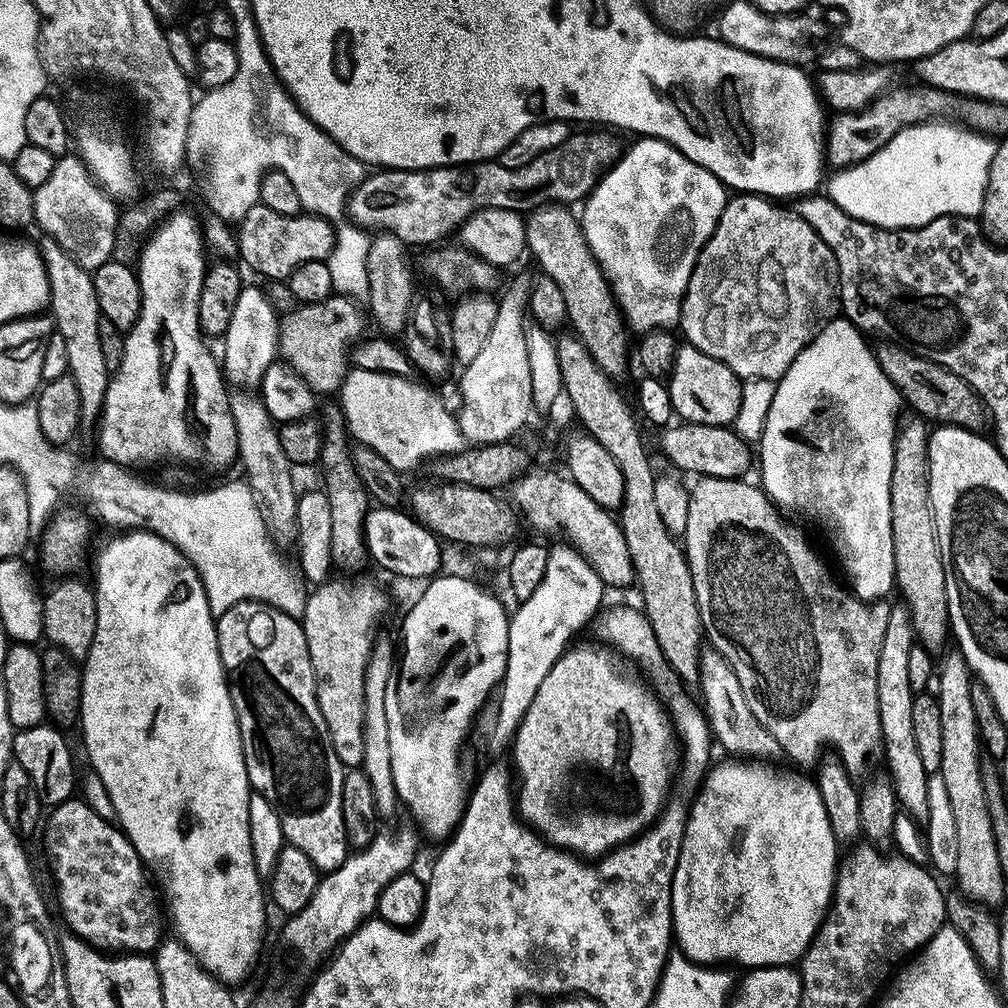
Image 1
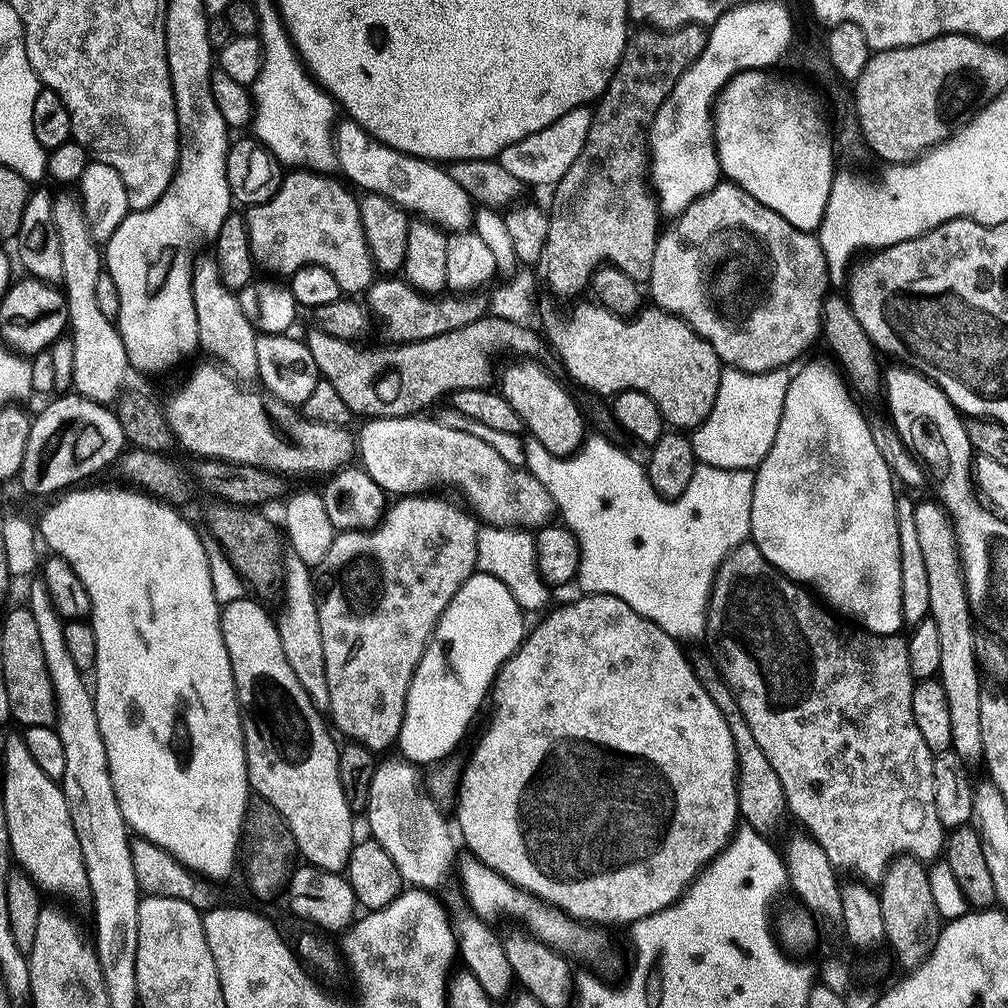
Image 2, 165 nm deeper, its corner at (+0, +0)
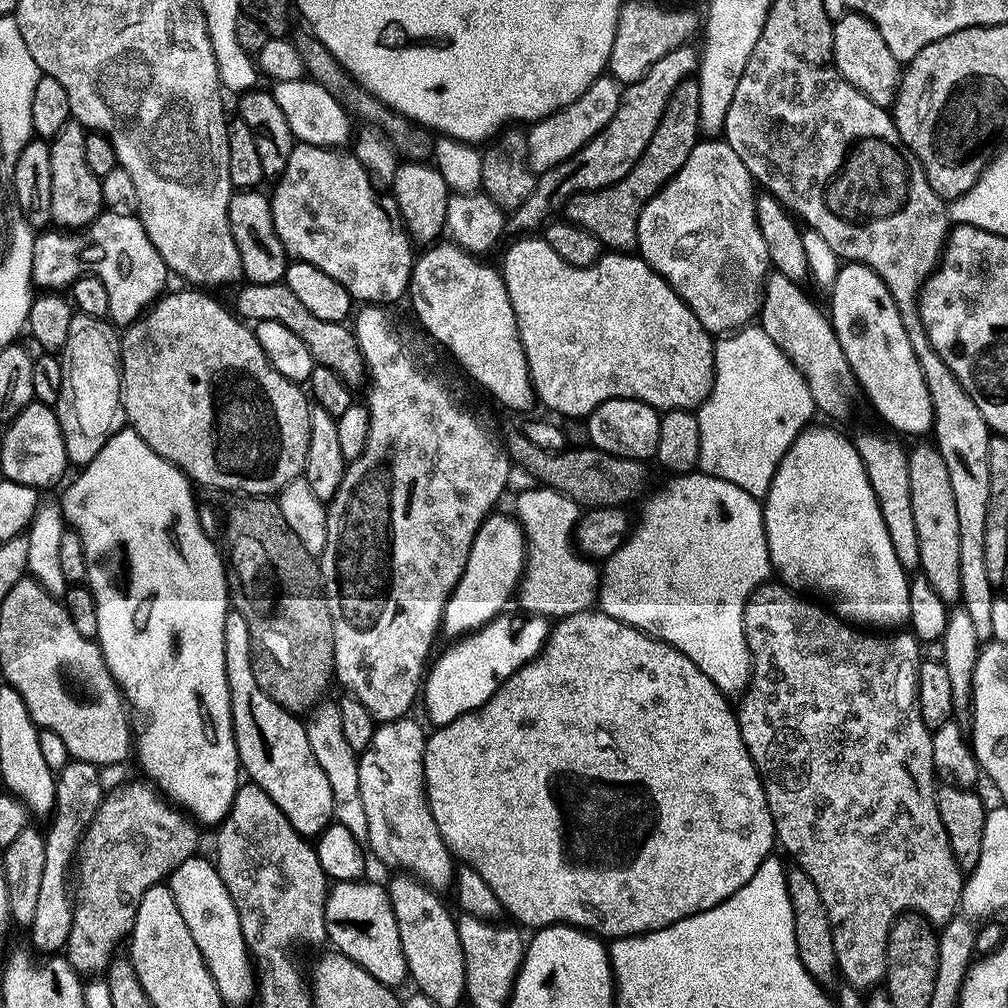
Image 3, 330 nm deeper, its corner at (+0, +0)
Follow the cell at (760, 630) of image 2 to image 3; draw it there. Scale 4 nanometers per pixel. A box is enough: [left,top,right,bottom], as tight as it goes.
[738,582,966,990]

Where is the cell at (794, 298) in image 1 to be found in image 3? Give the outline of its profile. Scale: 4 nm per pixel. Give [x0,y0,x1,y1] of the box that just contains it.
[638,138,772,334]

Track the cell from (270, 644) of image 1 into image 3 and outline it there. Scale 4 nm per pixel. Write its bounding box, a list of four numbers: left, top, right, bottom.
[226,610,336,838]

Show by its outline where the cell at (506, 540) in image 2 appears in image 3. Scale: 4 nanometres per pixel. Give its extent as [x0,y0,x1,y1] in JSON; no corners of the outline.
[514,486,602,622]

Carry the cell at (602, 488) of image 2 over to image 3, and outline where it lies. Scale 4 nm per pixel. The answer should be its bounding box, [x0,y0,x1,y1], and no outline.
[598,474,774,694]

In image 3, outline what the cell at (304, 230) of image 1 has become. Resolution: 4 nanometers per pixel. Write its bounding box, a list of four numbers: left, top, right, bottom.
[270,143,414,306]

